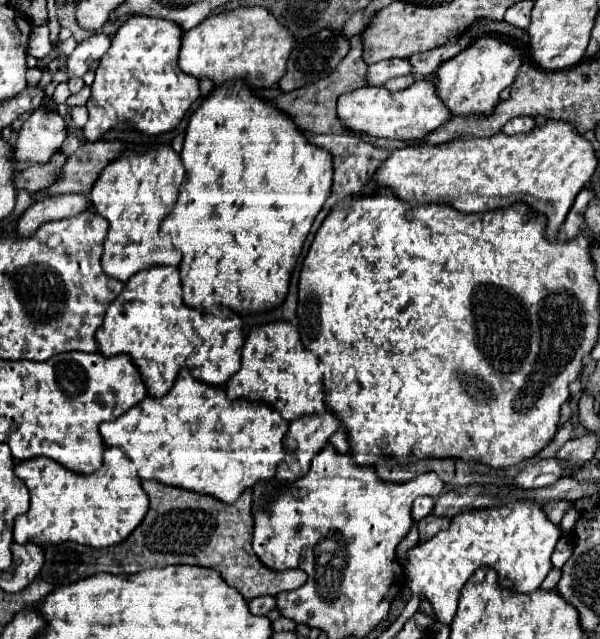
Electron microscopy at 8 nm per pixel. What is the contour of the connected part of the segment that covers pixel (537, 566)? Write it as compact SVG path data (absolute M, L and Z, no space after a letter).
M509 499L503 505L487 509L461 511L451 519L449 529L439 531L427 543L409 549L407 561L407 586L412 592L411 603L420 604L423 593L441 623L451 623L461 597L465 581L479 567L493 567L499 573L499 583L519 593L531 593L541 587L551 565L551 553L561 539L561 529L549 521L543 505L531 505L523 499Z

